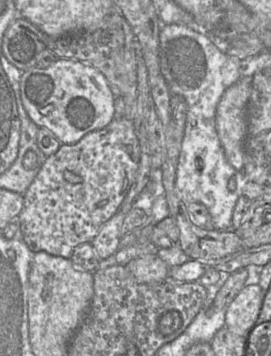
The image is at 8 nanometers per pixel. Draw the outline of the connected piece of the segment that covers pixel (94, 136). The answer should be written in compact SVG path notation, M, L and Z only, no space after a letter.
M114 117L112 121L103 128L90 131L73 140L61 140L51 153L43 154L42 157L38 156L39 170L29 185L23 196L23 207L18 215L20 229L23 235L25 244L34 253L44 251L54 256L61 256L70 258L73 250L80 244L91 242L98 234L98 231L120 208L134 178L136 176L140 162L140 146L139 140L135 133L133 121L124 117Z

